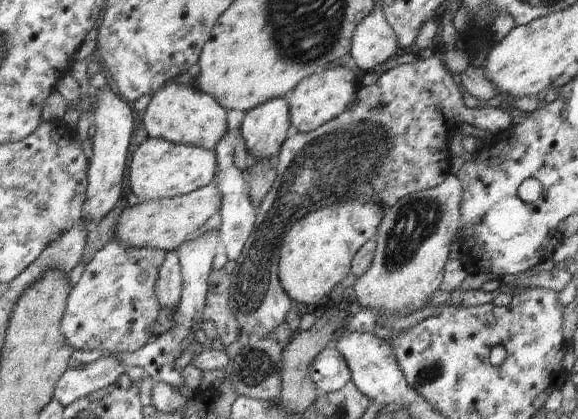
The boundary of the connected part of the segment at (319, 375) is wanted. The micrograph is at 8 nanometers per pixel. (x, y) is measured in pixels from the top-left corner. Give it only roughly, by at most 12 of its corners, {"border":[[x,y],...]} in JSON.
{"border":[[334,342],[309,366],[319,393],[348,384],[351,372]]}

